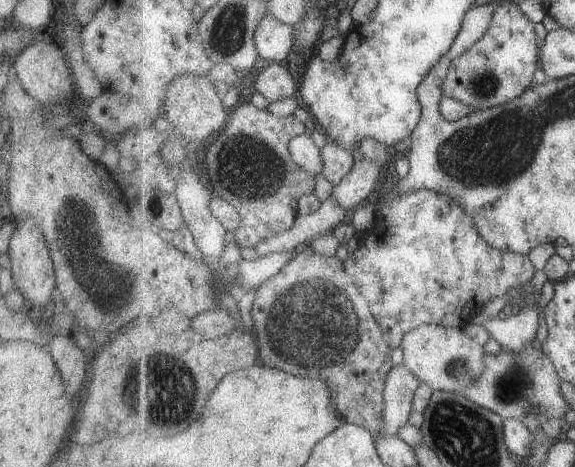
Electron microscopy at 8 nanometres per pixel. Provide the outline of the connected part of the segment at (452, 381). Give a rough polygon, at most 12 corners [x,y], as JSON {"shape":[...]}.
{"shape":[[425,324],[402,339],[403,365],[434,391],[483,370],[464,328]]}

